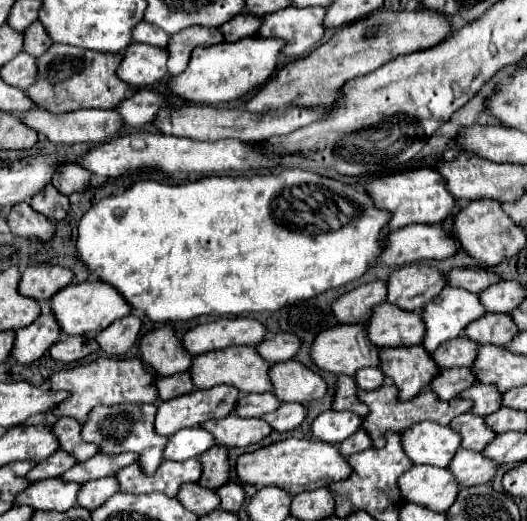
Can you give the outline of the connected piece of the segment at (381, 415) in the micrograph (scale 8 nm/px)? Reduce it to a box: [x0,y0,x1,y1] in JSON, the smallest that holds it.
[358,385,472,447]

